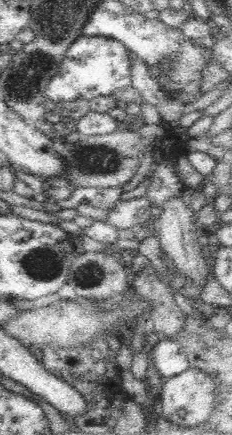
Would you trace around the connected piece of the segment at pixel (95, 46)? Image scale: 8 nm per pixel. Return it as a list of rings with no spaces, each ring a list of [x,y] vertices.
[[[81,35],[66,50],[59,70],[51,78],[44,97],[59,104],[73,102],[78,98],[91,101],[98,96],[114,95],[117,90],[133,84],[130,56],[130,50],[118,40],[105,36]]]

